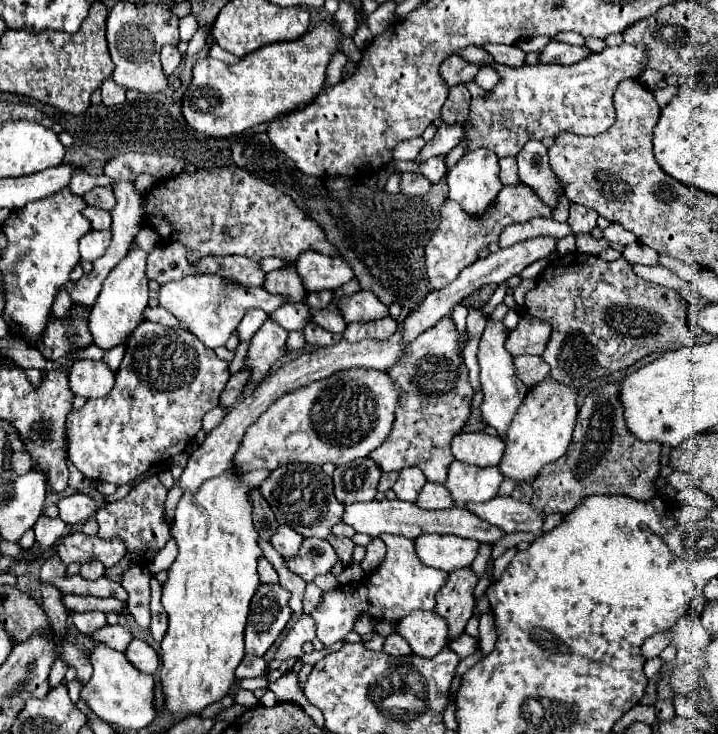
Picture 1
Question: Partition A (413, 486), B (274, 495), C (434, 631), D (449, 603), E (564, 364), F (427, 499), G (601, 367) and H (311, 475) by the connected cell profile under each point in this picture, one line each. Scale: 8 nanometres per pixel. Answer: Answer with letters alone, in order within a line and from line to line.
A
B H
C
D
E G
F

